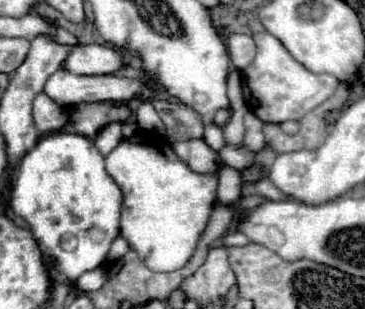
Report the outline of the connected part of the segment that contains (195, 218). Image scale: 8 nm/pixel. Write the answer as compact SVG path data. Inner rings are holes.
M131 136L123 140L105 158L105 166L125 198L121 208L121 236L155 272L173 272L185 266L209 222L217 176L201 176L189 170L161 136Z

